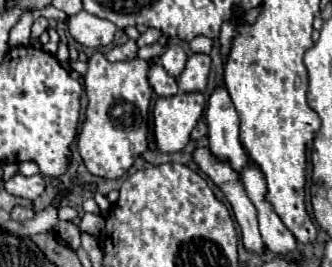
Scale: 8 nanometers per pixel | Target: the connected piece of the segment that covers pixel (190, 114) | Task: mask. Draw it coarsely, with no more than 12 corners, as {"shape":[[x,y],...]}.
{"shape":[[200,91],[154,103],[156,145],[184,149],[202,119]]}

